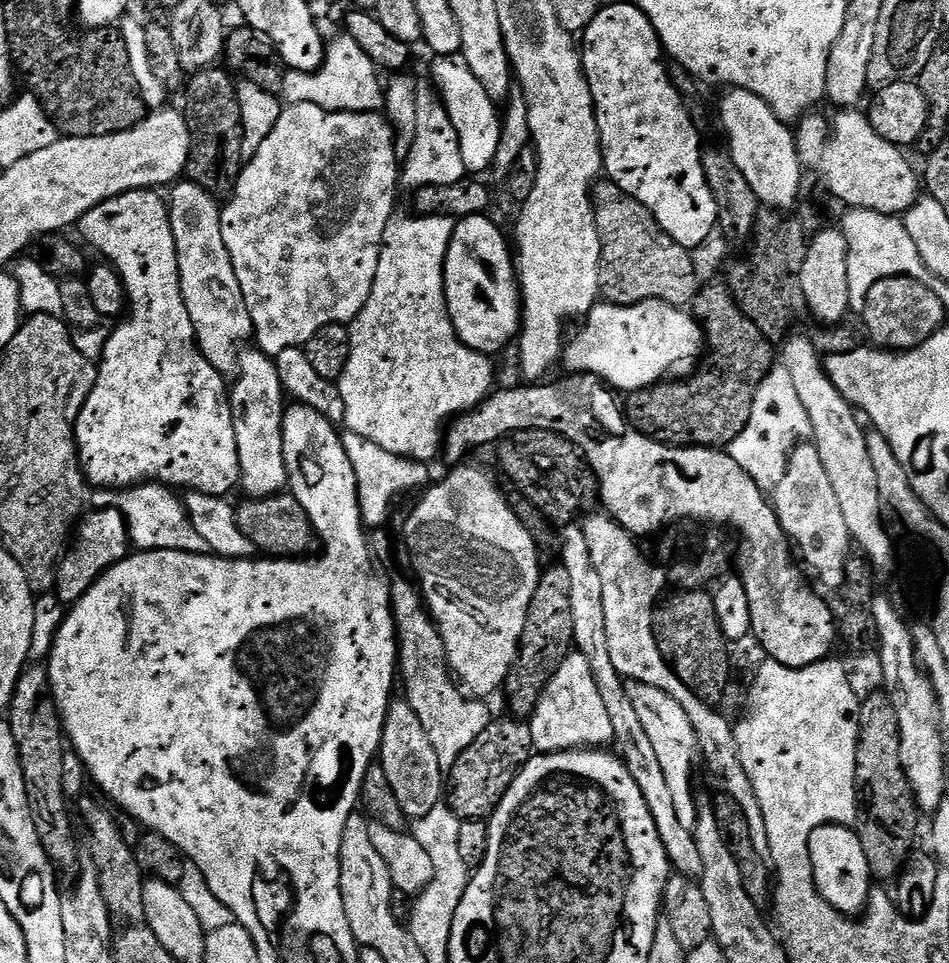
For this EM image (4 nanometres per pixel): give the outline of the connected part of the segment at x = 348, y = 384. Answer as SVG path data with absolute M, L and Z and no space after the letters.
M420 214L415 218L393 218L386 226L370 298L366 298L366 306L348 328L350 358L338 387L344 403L342 424L347 431L369 439L390 454L432 462L435 456L441 455L442 429L446 422L483 404L494 385L492 364L488 361L491 359L463 344L450 322L446 306L444 263L456 220L447 214Z

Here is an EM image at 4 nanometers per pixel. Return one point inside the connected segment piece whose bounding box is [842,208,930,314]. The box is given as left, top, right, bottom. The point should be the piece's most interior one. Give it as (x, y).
(879, 246)

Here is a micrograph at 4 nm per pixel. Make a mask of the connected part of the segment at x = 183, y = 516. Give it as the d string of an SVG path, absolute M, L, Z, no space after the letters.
M145 482L129 487L127 490L97 489L93 493L93 496L92 493L90 496L92 508L117 508L124 515L124 520L128 524L128 539L139 551L153 552L161 548L162 550L178 550L179 552L208 552L202 534L198 534L198 530L194 530L194 526L188 520L188 514L184 511L181 497L171 487L159 482Z

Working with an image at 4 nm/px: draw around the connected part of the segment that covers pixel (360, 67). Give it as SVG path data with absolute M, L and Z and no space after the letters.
M340 34L333 44L331 41L327 45L324 61L317 72L285 71L282 96L288 104L313 104L322 106L327 112L380 112L384 107L384 88L379 74L378 65L364 53L362 46L347 34Z

